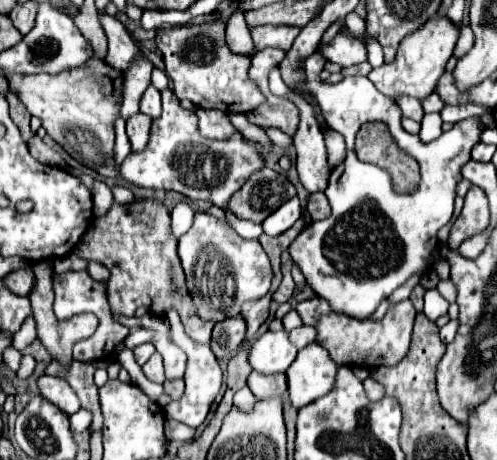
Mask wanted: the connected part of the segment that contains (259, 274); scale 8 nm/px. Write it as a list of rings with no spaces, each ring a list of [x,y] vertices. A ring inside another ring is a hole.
[[[197,212],[193,226],[187,234],[179,238],[179,260],[185,272],[187,288],[195,306],[195,312],[201,320],[221,322],[241,314],[241,306],[251,300],[259,300],[269,292],[271,286],[271,264],[261,248],[259,240],[245,240],[233,228],[221,224],[211,214]],[[207,252],[211,264],[197,264],[199,256]]]

